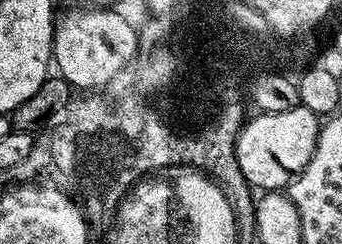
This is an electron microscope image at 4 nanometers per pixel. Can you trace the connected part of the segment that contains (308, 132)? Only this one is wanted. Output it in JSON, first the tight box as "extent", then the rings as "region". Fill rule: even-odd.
{"extent":[235,105,320,192],"region":[[[299,105],[287,112],[256,113],[256,118],[244,121],[235,145],[237,160],[248,187],[256,186],[259,192],[279,192],[291,185],[291,181],[309,164],[315,151],[320,115]]]}

